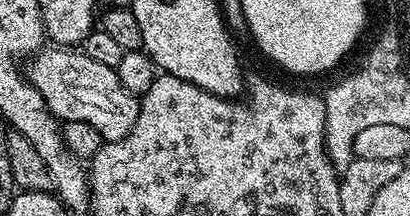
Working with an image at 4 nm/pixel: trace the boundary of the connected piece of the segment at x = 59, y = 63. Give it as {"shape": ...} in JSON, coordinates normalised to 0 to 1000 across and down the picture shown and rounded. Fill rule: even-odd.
{"shape":[[[161,213],[105,218],[71,264],[66,296],[73,296],[61,301],[59,315],[66,375],[93,421],[98,454],[107,454],[112,500],[120,505],[124,532],[139,542],[146,565],[210,560],[232,588],[256,662],[290,653],[293,639],[307,634],[320,611],[332,546],[339,542],[344,468],[339,449],[302,417],[302,398],[293,398],[293,361],[280,319],[251,306],[249,292],[234,287],[227,269],[215,269],[207,236],[173,231]]]}

